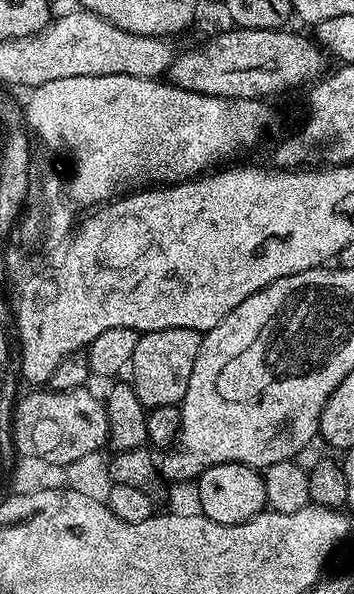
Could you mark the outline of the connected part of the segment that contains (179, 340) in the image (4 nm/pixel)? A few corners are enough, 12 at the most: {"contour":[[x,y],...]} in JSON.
{"contour":[[149,330],[130,381],[145,408],[179,406],[201,331]]}

